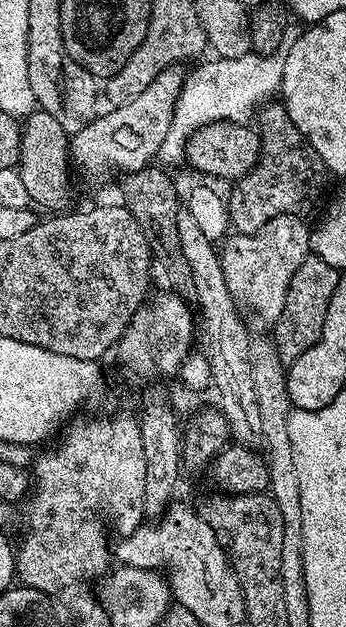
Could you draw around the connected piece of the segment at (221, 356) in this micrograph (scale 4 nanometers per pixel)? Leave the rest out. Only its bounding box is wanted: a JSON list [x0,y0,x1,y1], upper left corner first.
[176,206,264,449]

